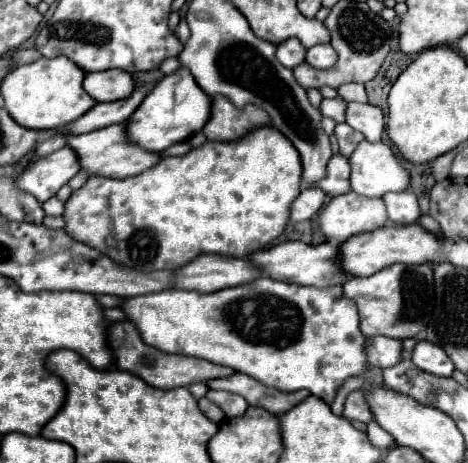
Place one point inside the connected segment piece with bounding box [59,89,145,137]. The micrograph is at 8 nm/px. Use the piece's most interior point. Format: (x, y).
(103, 114)

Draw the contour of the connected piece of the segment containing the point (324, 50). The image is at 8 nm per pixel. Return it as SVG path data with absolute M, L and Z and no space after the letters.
M323 43L323 45L313 45L311 49L307 49L305 61L317 69L329 69L337 63L337 55L329 43Z

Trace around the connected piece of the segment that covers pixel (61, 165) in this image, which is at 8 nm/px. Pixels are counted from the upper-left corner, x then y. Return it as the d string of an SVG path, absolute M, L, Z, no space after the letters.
M65 145L59 151L51 153L49 157L37 161L37 165L29 165L19 175L19 187L31 193L39 203L45 203L79 171L81 165L75 151L69 145Z

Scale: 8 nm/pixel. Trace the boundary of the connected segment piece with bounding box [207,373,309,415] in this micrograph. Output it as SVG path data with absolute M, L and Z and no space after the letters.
M233 373L229 377L221 377L221 379L209 379L207 381L209 389L221 389L221 391L229 391L229 393L237 393L241 395L249 405L257 405L267 409L269 413L281 415L289 409L293 409L297 403L301 403L309 393L307 391L279 391L279 389L271 389L263 383L259 383L257 379L245 375L245 373Z

